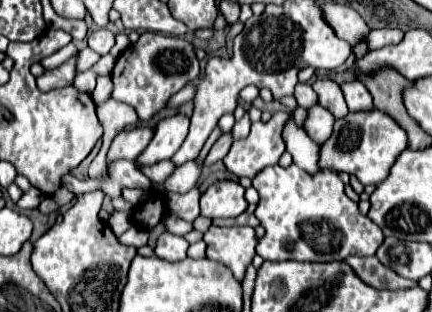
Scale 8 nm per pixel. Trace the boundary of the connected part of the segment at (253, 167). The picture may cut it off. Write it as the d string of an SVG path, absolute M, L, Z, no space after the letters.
M278 111L268 123L254 123L246 139L234 141L228 155L222 159L226 169L238 177L254 177L264 167L276 165L286 151L282 141L282 125L290 121L292 113Z

